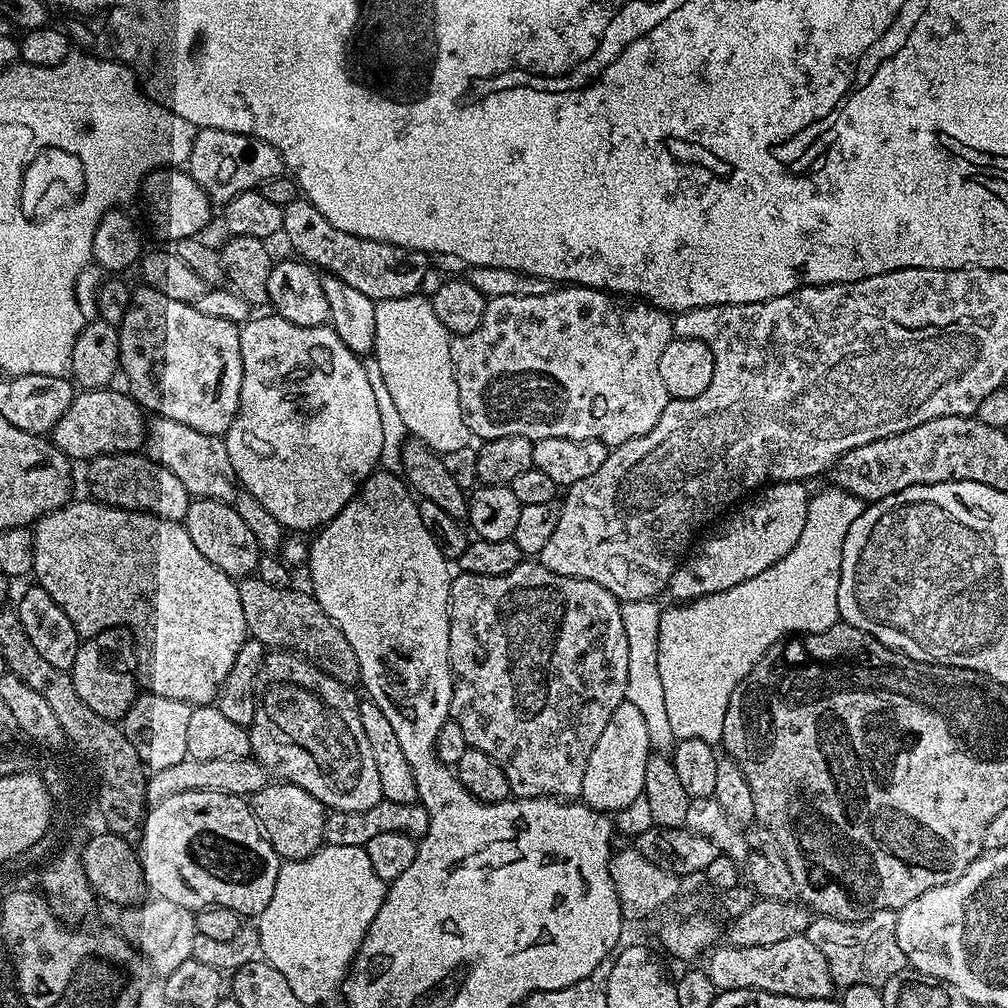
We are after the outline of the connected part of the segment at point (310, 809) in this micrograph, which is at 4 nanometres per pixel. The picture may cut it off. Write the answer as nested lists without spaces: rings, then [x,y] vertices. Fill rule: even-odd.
[[[270,782],[249,799],[249,808],[281,859],[302,862],[323,845],[326,809],[309,791],[287,782]]]

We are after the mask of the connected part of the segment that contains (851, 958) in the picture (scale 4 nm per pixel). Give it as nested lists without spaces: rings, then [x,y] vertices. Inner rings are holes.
[[[895,911],[875,912],[859,924],[817,915],[810,922],[806,935],[810,942],[814,942],[814,946],[818,946],[818,950],[822,950],[830,966],[833,983],[841,989],[855,984],[880,988],[890,978],[894,978],[894,974],[905,971],[902,946],[898,946]]]

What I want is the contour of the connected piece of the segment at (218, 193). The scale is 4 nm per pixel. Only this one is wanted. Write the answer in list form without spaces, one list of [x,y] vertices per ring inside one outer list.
[[[201,128],[190,146],[186,170],[202,186],[213,205],[223,206],[230,198],[259,189],[270,178],[285,175],[284,159],[266,141],[230,130]]]

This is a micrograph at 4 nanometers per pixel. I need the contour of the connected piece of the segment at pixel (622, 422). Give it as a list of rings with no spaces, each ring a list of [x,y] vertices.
[[[556,286],[546,294],[533,296],[493,296],[484,305],[484,317],[474,330],[465,336],[457,336],[450,346],[450,358],[458,382],[458,398],[462,402],[468,428],[477,441],[497,440],[503,436],[525,436],[532,441],[542,438],[570,438],[571,440],[600,440],[603,444],[615,446],[625,444],[642,434],[650,434],[662,418],[670,399],[659,374],[662,352],[673,340],[672,316],[663,308],[655,308],[647,302],[633,302],[616,294],[609,294],[599,288],[579,286]]]

